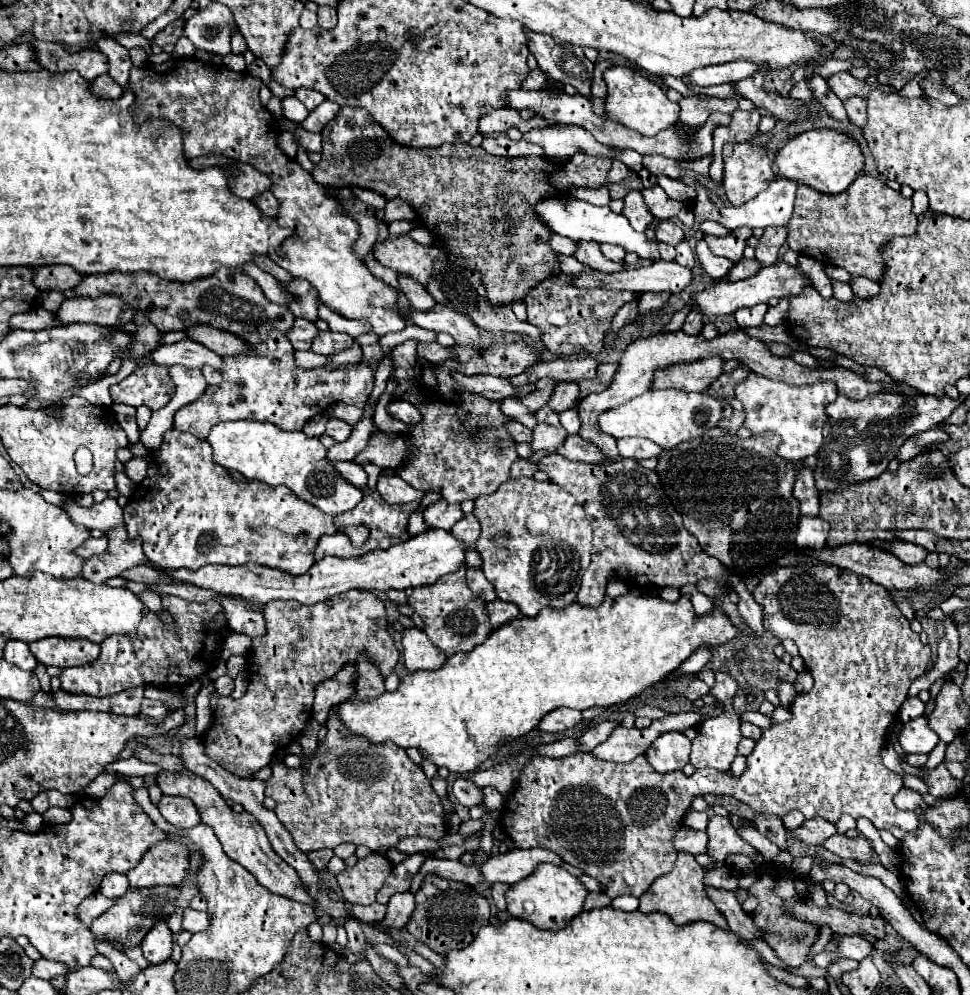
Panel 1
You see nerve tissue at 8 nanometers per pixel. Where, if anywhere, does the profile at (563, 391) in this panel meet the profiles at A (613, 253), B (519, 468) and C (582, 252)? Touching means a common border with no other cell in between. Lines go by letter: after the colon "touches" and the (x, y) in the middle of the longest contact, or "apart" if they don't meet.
A: apart
B: apart
C: apart

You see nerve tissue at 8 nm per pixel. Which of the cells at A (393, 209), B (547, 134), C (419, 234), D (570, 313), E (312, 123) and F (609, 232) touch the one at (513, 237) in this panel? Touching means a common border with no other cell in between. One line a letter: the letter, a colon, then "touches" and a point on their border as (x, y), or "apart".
A: touches (406, 202)
B: touches (575, 154)
C: touches (429, 230)
D: touches (538, 283)
E: touches (331, 120)
F: touches (536, 213)

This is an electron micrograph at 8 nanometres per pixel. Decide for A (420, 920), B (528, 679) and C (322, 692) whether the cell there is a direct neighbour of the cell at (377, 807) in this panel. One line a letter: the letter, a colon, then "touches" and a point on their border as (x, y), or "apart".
A: apart
B: touches (363, 735)
C: touches (328, 716)

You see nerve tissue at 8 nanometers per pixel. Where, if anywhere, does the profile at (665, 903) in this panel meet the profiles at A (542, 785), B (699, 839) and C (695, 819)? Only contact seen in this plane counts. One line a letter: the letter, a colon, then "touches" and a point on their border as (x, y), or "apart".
A: touches (660, 877)
B: touches (687, 852)
C: apart

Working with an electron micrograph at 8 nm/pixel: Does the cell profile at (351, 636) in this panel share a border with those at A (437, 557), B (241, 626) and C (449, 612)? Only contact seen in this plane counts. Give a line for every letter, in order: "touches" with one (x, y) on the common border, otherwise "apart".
A: touches (321, 600)
B: touches (265, 625)
C: apart

